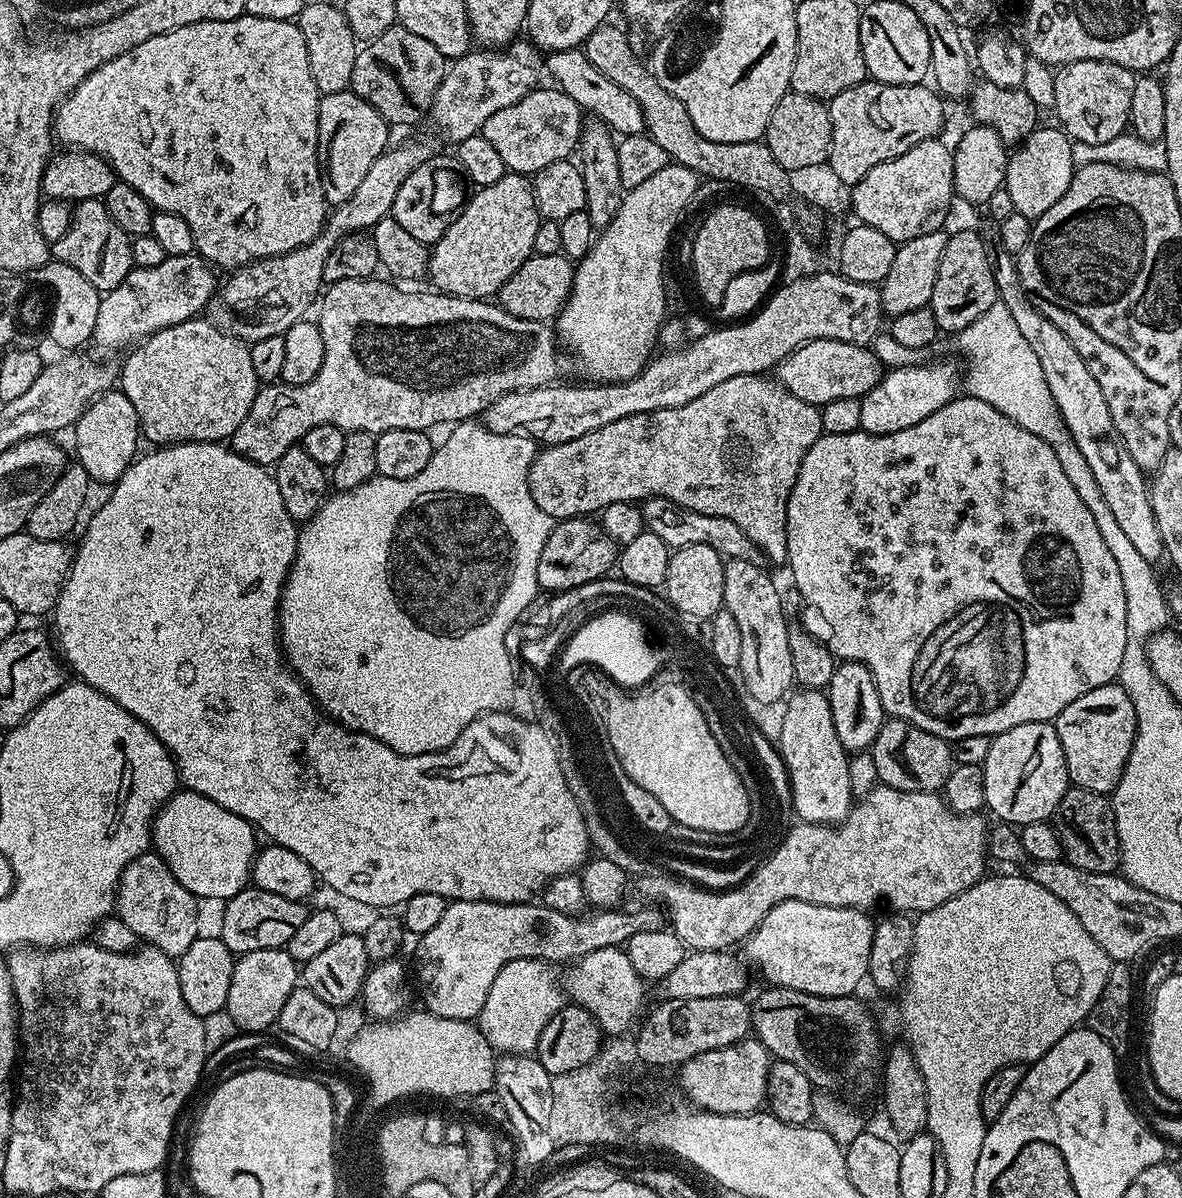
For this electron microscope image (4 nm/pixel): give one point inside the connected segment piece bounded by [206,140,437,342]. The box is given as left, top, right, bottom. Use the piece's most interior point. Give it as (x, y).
(262, 299)

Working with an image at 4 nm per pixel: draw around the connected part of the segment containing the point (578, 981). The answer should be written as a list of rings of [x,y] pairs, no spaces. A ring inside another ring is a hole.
[[[623,947],[594,950],[577,959],[569,968],[572,969],[568,972],[568,984],[566,982],[567,999],[592,1013],[600,1024],[601,1033],[609,1037],[623,1036],[632,1023],[635,1025],[641,1019],[646,982],[638,970],[630,966],[630,958]]]

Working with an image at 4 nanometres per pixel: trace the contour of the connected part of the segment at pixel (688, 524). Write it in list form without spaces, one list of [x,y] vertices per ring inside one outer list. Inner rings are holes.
[[[651,496],[643,501],[642,524],[647,531],[658,534],[658,538],[662,538],[662,542],[666,542],[672,550],[697,544],[710,546],[718,550],[720,556],[730,560],[745,560],[755,564],[760,564],[762,560],[760,548],[754,546],[754,542],[750,542],[750,538],[746,538],[746,534],[742,534],[742,530],[735,522],[730,522],[730,518],[718,518],[718,514],[698,514],[698,510],[678,506],[670,502],[670,498]]]

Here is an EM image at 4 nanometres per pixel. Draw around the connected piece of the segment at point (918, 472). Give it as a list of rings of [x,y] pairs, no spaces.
[[[960,394],[960,395],[957,395],[957,397],[956,397],[956,399],[954,399],[954,400],[952,400],[952,401],[950,401],[950,403],[949,403],[949,404],[947,404],[947,405],[946,405],[946,406],[942,406],[942,410],[938,410],[938,411],[937,411],[937,412],[935,412],[935,413],[934,413],[934,414],[930,414],[930,418],[922,418],[922,422],[918,422],[918,426],[910,426],[910,430],[898,430],[898,434],[882,434],[882,435],[881,435],[881,436],[871,436],[871,434],[869,434],[869,432],[861,432],[861,431],[858,431],[858,432],[851,432],[851,433],[850,433],[850,434],[825,434],[825,435],[822,435],[822,436],[820,436],[820,437],[819,437],[819,438],[818,438],[818,442],[814,442],[814,446],[810,446],[810,450],[806,450],[806,458],[802,458],[802,464],[801,464],[801,466],[800,466],[800,469],[799,469],[799,470],[798,470],[798,474],[797,474],[797,477],[796,477],[796,478],[794,478],[794,484],[793,484],[793,486],[792,486],[792,489],[791,489],[791,490],[790,490],[790,494],[789,494],[789,495],[788,495],[788,505],[787,505],[787,506],[786,506],[786,550],[787,550],[787,551],[788,551],[788,558],[787,558],[787,561],[786,561],[786,564],[787,564],[787,567],[789,567],[789,566],[790,566],[790,567],[792,567],[792,578],[790,578],[790,580],[791,580],[791,583],[792,583],[792,584],[793,584],[793,585],[795,585],[795,586],[796,586],[796,587],[797,587],[797,588],[798,588],[798,590],[800,590],[800,591],[801,591],[801,598],[802,598],[802,600],[803,600],[803,603],[804,603],[804,604],[805,604],[805,605],[807,605],[807,607],[808,607],[808,608],[809,608],[809,606],[810,606],[810,607],[812,607],[812,608],[813,608],[813,610],[814,610],[814,611],[816,611],[816,612],[817,612],[817,614],[818,614],[818,615],[820,615],[820,616],[821,616],[821,618],[822,618],[822,619],[824,619],[824,624],[812,624],[812,625],[810,625],[810,624],[808,624],[808,625],[807,625],[807,628],[806,628],[806,629],[807,629],[807,631],[808,631],[808,633],[809,633],[809,634],[810,634],[810,635],[812,635],[812,636],[813,636],[813,638],[815,638],[815,639],[818,639],[818,640],[820,640],[820,641],[821,641],[821,643],[823,643],[823,644],[824,644],[824,645],[825,645],[825,647],[827,647],[827,648],[828,648],[828,649],[829,649],[829,651],[831,651],[831,652],[832,652],[832,654],[833,654],[833,655],[834,655],[834,657],[835,657],[835,659],[836,659],[836,660],[837,660],[837,661],[840,661],[840,662],[843,662],[843,661],[846,661],[846,660],[853,660],[853,661],[854,661],[854,662],[858,662],[858,663],[859,663],[859,664],[865,664],[865,665],[866,665],[866,667],[868,667],[868,669],[869,669],[869,670],[870,670],[870,674],[871,674],[871,675],[872,675],[872,677],[873,677],[873,678],[874,678],[874,682],[875,682],[875,683],[876,683],[876,685],[877,685],[877,686],[878,686],[878,698],[882,698],[882,706],[883,706],[883,707],[884,707],[884,710],[885,710],[885,713],[887,713],[887,715],[888,715],[888,716],[889,716],[889,717],[892,717],[892,718],[895,718],[895,719],[897,719],[897,720],[905,720],[905,721],[906,721],[906,723],[907,723],[907,724],[913,724],[913,725],[914,725],[914,726],[918,726],[918,727],[919,727],[919,728],[921,728],[921,729],[922,729],[922,730],[926,730],[926,731],[927,731],[927,732],[929,732],[929,733],[930,733],[930,734],[934,734],[934,735],[935,735],[935,736],[937,736],[937,737],[938,737],[938,738],[942,738],[942,739],[943,739],[943,740],[946,740],[946,741],[949,741],[949,742],[951,742],[951,741],[953,741],[953,740],[957,740],[957,739],[958,739],[958,738],[970,738],[970,734],[982,734],[982,735],[983,735],[983,736],[987,736],[987,737],[989,737],[989,738],[991,738],[991,737],[994,737],[994,736],[997,736],[997,735],[998,735],[998,734],[1002,734],[1002,733],[1003,733],[1003,732],[1005,732],[1005,731],[1006,731],[1006,730],[1010,730],[1010,729],[1011,729],[1011,728],[1013,728],[1013,727],[1014,727],[1014,726],[1022,726],[1022,725],[1023,725],[1023,724],[1025,724],[1025,723],[1026,723],[1026,722],[1042,722],[1042,721],[1043,721],[1043,720],[1047,720],[1047,721],[1049,721],[1049,722],[1052,722],[1052,721],[1055,721],[1055,718],[1056,718],[1056,716],[1057,716],[1057,715],[1058,715],[1058,714],[1062,714],[1062,710],[1066,710],[1066,706],[1070,706],[1070,702],[1074,702],[1074,698],[1082,698],[1082,694],[1090,694],[1090,690],[1098,690],[1098,686],[1106,686],[1106,685],[1107,685],[1107,684],[1111,684],[1111,683],[1113,683],[1113,681],[1115,681],[1115,680],[1116,680],[1116,679],[1117,679],[1117,677],[1119,677],[1119,674],[1120,674],[1120,667],[1121,667],[1121,666],[1122,666],[1122,654],[1126,654],[1126,642],[1127,642],[1127,641],[1128,641],[1128,639],[1127,639],[1127,638],[1126,638],[1126,590],[1122,590],[1122,573],[1120,573],[1120,572],[1119,572],[1119,570],[1118,570],[1118,562],[1114,562],[1114,558],[1113,558],[1113,557],[1112,557],[1112,555],[1110,555],[1110,550],[1109,550],[1109,548],[1107,548],[1107,547],[1106,547],[1106,541],[1104,541],[1104,539],[1103,539],[1103,538],[1102,538],[1102,533],[1100,533],[1100,531],[1099,531],[1099,530],[1098,530],[1098,526],[1097,526],[1097,524],[1096,524],[1096,523],[1094,523],[1094,514],[1090,514],[1090,510],[1086,510],[1086,502],[1082,502],[1082,498],[1078,498],[1078,490],[1074,490],[1074,486],[1073,486],[1073,484],[1072,484],[1072,483],[1070,483],[1070,478],[1066,478],[1066,470],[1062,470],[1062,462],[1058,462],[1058,454],[1054,454],[1054,450],[1053,450],[1053,449],[1052,449],[1052,448],[1051,448],[1051,447],[1050,447],[1050,446],[1049,446],[1049,445],[1048,445],[1048,444],[1047,444],[1047,443],[1046,443],[1046,442],[1042,442],[1042,438],[1038,438],[1038,434],[1030,434],[1030,430],[1022,430],[1022,426],[1018,426],[1018,422],[1010,422],[1010,418],[1006,418],[1006,414],[998,414],[998,410],[994,410],[994,406],[990,406],[990,402],[982,402],[982,398],[974,398],[974,397],[973,397],[973,396],[970,396],[970,395],[967,395],[967,394]]]

